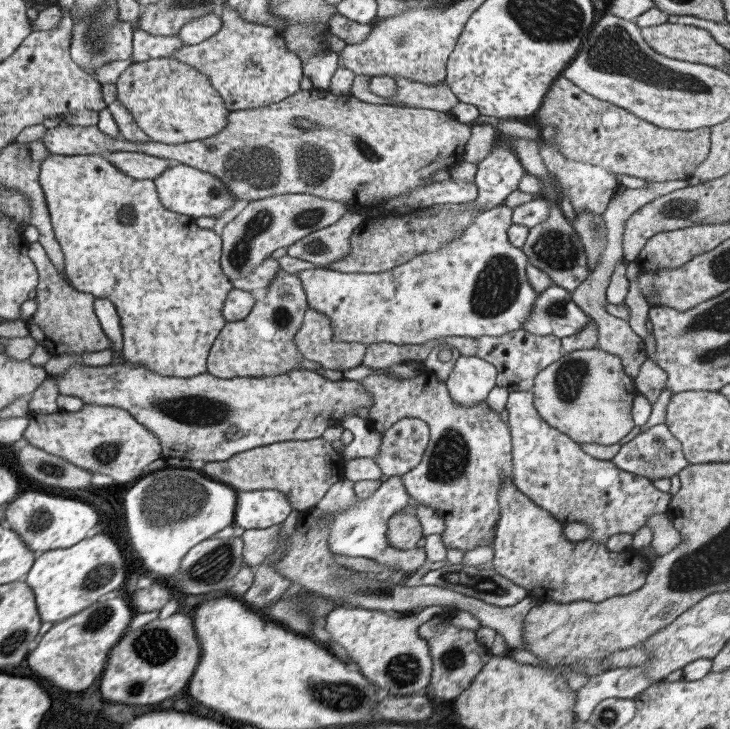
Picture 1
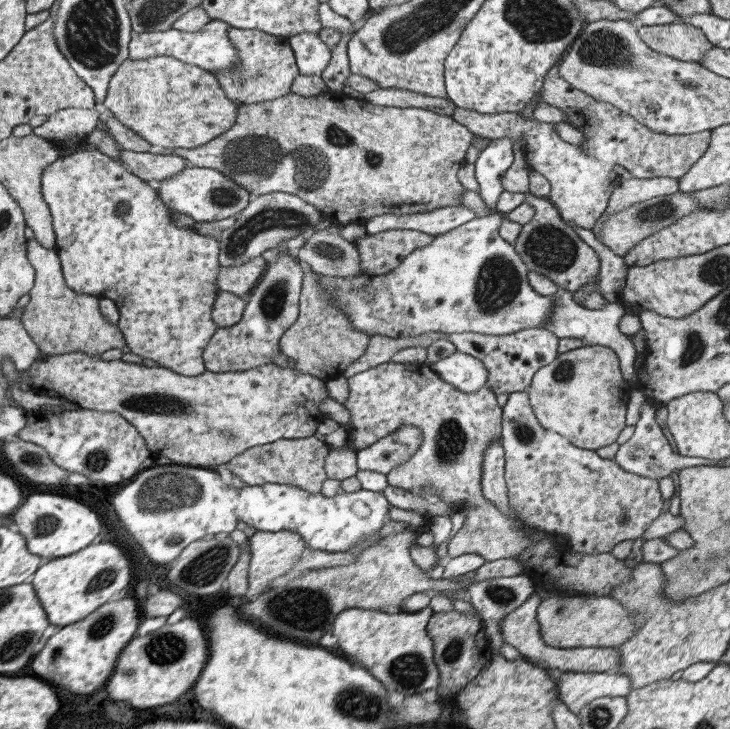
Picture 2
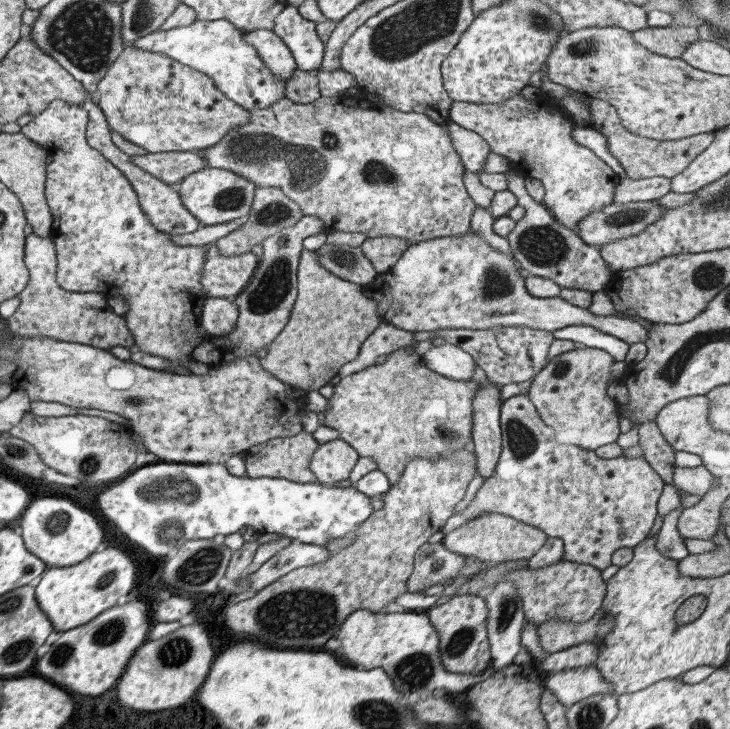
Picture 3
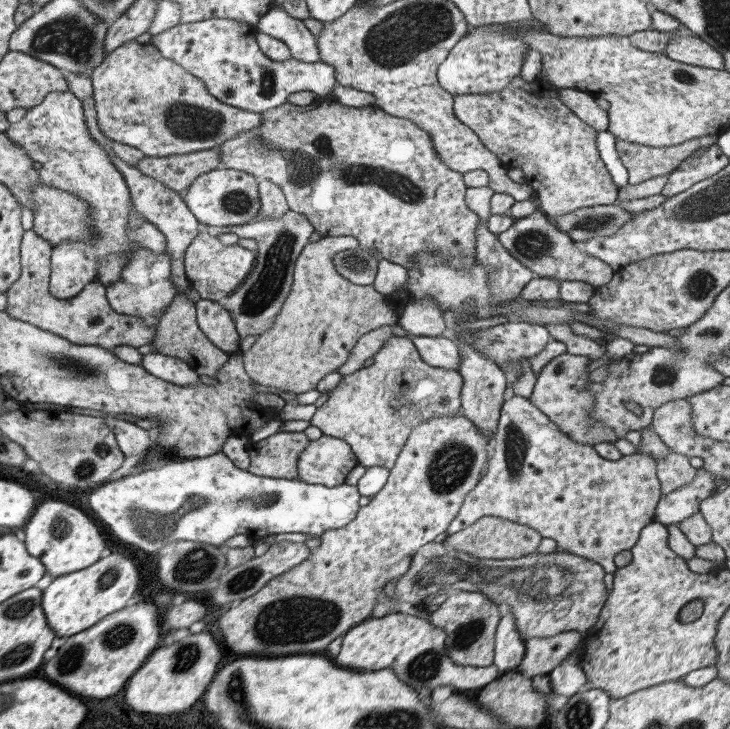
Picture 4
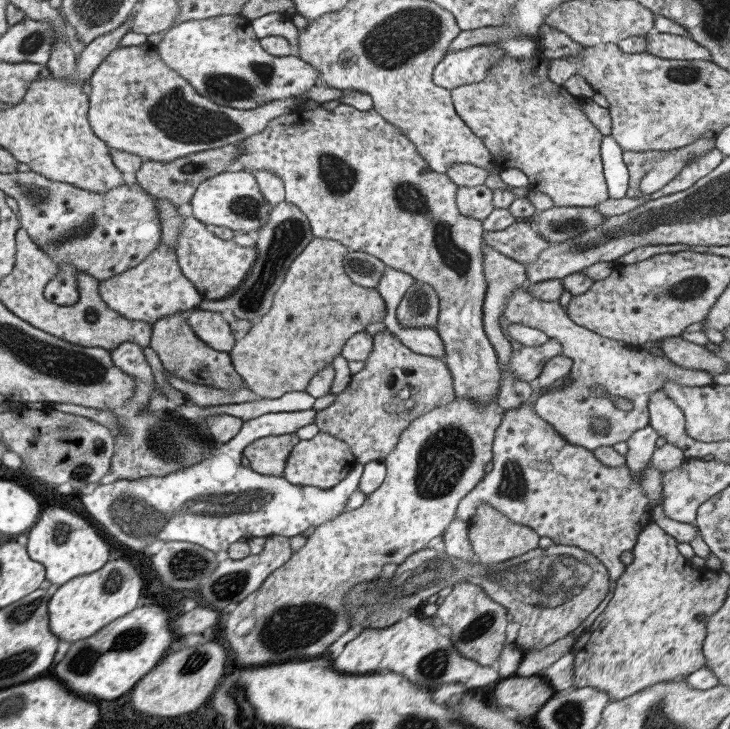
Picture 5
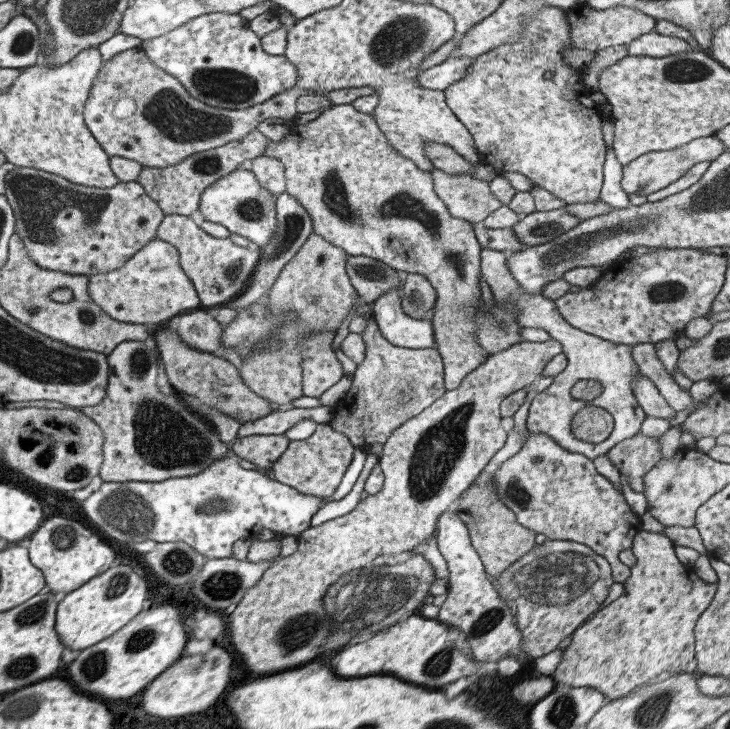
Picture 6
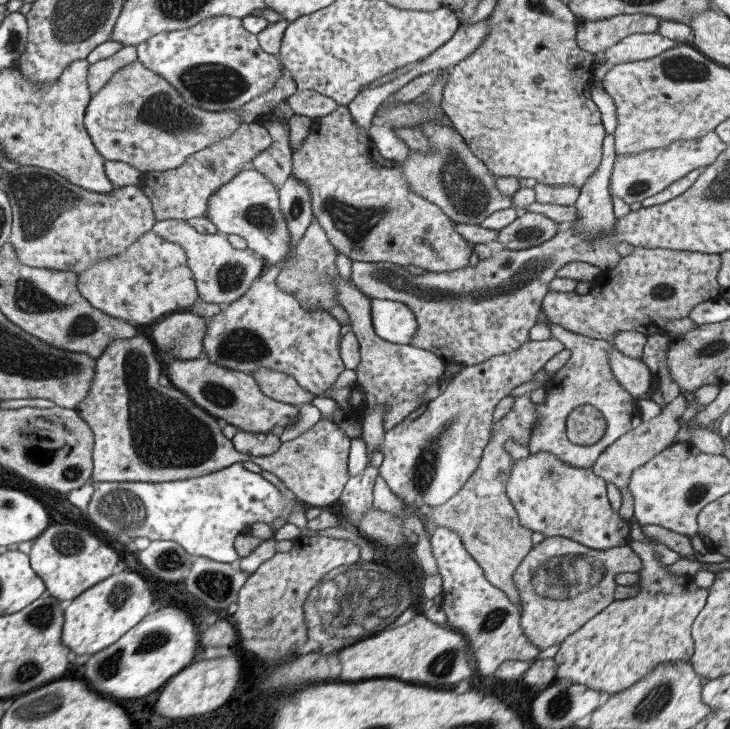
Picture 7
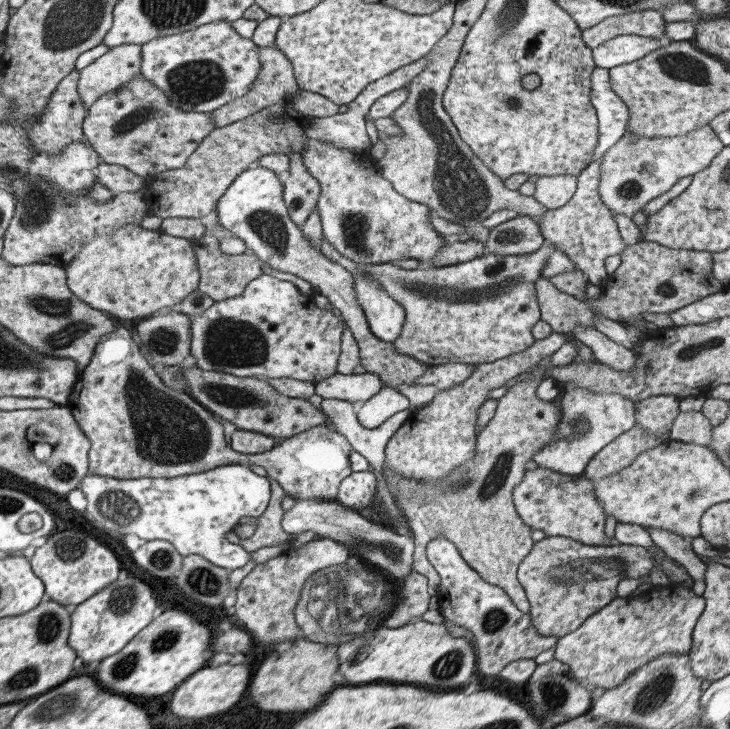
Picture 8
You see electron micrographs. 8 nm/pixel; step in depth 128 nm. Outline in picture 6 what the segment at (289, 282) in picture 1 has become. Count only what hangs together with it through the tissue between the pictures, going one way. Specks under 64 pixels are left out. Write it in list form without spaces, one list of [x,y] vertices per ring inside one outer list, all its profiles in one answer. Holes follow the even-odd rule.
[[[285,191],[276,196],[274,207],[276,227],[272,232],[271,238],[267,241],[267,244],[260,249],[259,260],[252,270],[250,278],[247,280],[248,283],[246,283],[246,287],[234,299],[221,304],[221,306],[237,310],[239,308],[245,308],[250,304],[255,304],[258,301],[264,301],[279,271],[286,265],[290,258],[293,258],[298,248],[307,240],[307,237],[312,232],[310,216],[298,203],[298,200],[289,196]]]

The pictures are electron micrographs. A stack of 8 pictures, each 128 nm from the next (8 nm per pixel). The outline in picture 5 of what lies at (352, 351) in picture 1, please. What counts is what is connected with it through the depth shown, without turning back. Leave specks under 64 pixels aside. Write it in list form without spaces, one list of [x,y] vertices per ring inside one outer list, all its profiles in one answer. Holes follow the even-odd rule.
[[[312,237],[286,269],[285,278],[274,292],[269,312],[260,316],[259,322],[236,340],[228,352],[235,372],[257,398],[277,399],[287,392],[305,391],[309,379],[331,364],[350,336],[364,331],[373,322],[382,322],[386,306],[379,293],[374,288],[353,284],[344,273],[342,260],[348,251],[349,248],[336,240]]]

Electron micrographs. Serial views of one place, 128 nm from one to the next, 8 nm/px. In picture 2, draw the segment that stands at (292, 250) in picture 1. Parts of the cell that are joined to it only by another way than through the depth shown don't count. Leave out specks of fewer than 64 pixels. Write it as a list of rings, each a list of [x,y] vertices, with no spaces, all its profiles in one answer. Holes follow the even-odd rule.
[[[331,223],[327,228],[306,237],[295,258],[325,277],[350,277],[364,274],[354,243],[341,237],[342,224]]]

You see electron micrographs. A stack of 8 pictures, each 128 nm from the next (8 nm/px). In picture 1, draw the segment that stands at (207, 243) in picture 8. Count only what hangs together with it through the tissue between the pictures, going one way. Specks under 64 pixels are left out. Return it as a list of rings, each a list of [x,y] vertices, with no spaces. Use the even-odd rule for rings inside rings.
[[[269,256],[259,266],[253,268],[246,278],[232,279],[230,282],[232,288],[250,292],[256,300],[264,296],[269,283],[280,271],[278,262]]]

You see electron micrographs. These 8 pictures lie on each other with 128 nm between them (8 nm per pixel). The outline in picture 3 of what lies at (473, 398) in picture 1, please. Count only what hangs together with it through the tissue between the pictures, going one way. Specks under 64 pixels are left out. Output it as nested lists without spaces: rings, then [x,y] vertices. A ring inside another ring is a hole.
[[[447,342],[441,346],[431,346],[423,353],[421,360],[430,371],[451,380],[470,380],[475,370],[472,356]]]

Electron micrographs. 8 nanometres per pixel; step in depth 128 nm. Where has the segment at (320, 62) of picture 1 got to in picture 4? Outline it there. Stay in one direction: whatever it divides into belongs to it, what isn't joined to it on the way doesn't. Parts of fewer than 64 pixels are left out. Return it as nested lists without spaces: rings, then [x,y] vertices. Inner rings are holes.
[[[281,7],[270,8],[256,24],[257,31],[281,40],[289,50],[290,57],[305,63],[312,63],[320,58],[315,46],[315,38],[303,24],[293,18]]]

